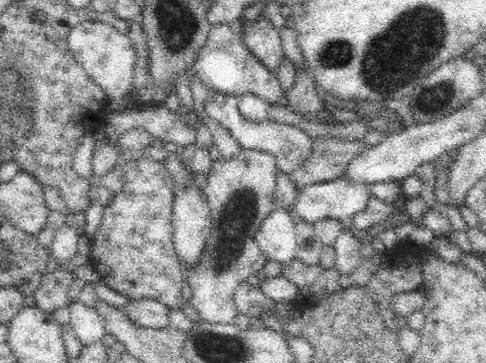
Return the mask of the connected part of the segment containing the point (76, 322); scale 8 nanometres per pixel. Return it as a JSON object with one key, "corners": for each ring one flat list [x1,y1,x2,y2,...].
{"corners":[[76,301,69,306,71,314,71,330,75,332,82,347,90,347,95,343,102,343,106,331,106,322,95,311]]}

